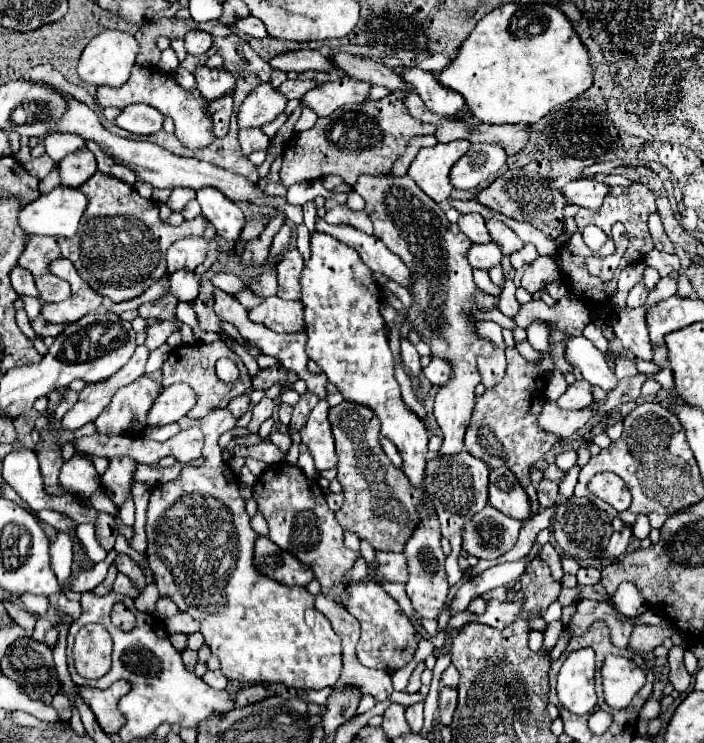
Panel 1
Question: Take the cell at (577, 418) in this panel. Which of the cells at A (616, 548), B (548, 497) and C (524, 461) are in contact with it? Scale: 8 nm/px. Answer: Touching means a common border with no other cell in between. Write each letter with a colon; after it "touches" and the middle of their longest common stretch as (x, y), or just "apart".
A: apart
B: apart
C: touches (542, 426)

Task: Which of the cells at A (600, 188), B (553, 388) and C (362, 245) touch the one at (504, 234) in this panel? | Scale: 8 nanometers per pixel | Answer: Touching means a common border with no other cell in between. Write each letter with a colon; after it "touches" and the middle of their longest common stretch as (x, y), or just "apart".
A: apart
B: apart
C: apart

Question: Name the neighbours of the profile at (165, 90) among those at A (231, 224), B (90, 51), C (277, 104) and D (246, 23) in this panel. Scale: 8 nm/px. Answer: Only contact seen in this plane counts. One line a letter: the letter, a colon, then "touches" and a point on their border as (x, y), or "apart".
A: apart
B: touches (122, 83)
C: apart
D: apart

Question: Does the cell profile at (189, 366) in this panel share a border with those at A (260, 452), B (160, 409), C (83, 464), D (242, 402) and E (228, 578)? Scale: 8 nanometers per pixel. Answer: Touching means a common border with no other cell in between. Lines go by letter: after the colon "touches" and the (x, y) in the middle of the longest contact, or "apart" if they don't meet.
A: apart
B: touches (193, 391)
C: apart
D: touches (235, 397)
E: touches (211, 410)

